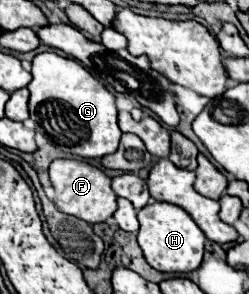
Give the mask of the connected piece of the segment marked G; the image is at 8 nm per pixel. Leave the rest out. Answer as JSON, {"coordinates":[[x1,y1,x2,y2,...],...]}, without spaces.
{"coordinates":[[56,52,36,54,30,72,30,118,54,146,82,158,102,158,116,152,122,132,116,122,114,96,102,82,98,82,78,60,58,56]]}

